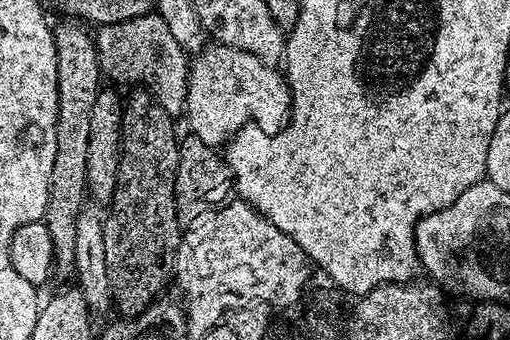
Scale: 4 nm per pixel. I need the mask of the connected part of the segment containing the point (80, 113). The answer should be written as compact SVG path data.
M56 26L54 30L56 39L56 59L58 60L58 112L56 113L56 151L54 152L54 168L50 168L50 180L48 181L48 207L44 213L42 221L48 226L50 232L50 240L54 244L54 270L57 275L61 274L64 278L71 279L76 272L74 264L74 236L76 235L76 221L80 215L80 211L86 202L86 152L89 143L90 133L90 112L93 111L95 97L98 96L102 89L102 75L100 73L100 59L96 57L96 44L91 33L87 34L80 26Z

